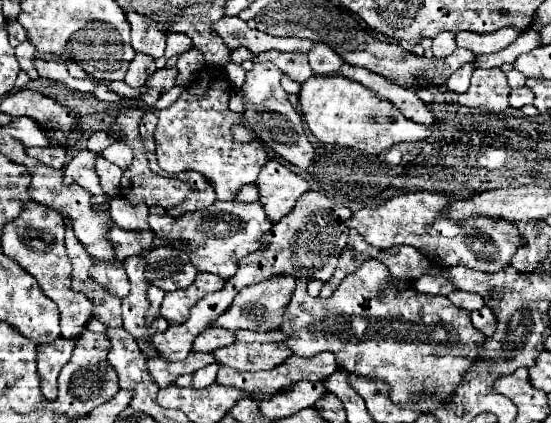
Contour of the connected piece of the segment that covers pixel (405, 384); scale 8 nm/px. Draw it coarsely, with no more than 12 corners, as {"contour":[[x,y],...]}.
{"contour":[[368,258],[330,298],[306,280],[284,344],[330,350],[394,406],[448,404],[486,336]]}

